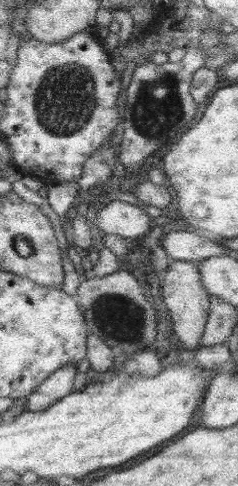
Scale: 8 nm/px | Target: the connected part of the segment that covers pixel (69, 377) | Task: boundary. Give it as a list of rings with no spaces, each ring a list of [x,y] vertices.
[[[65,364],[47,376],[31,394],[26,396],[29,411],[47,410],[51,404],[71,393],[76,373],[77,367]]]

